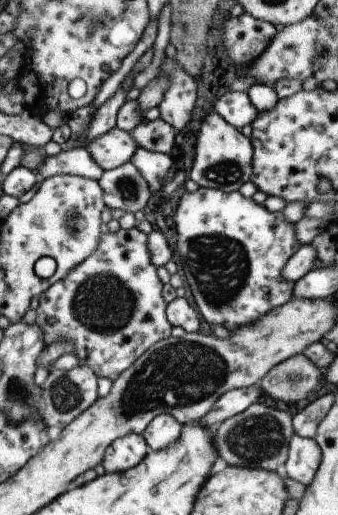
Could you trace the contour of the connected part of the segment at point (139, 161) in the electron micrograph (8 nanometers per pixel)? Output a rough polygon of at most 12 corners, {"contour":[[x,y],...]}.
{"contour":[[137,148],[129,162],[158,195],[169,155]]}

